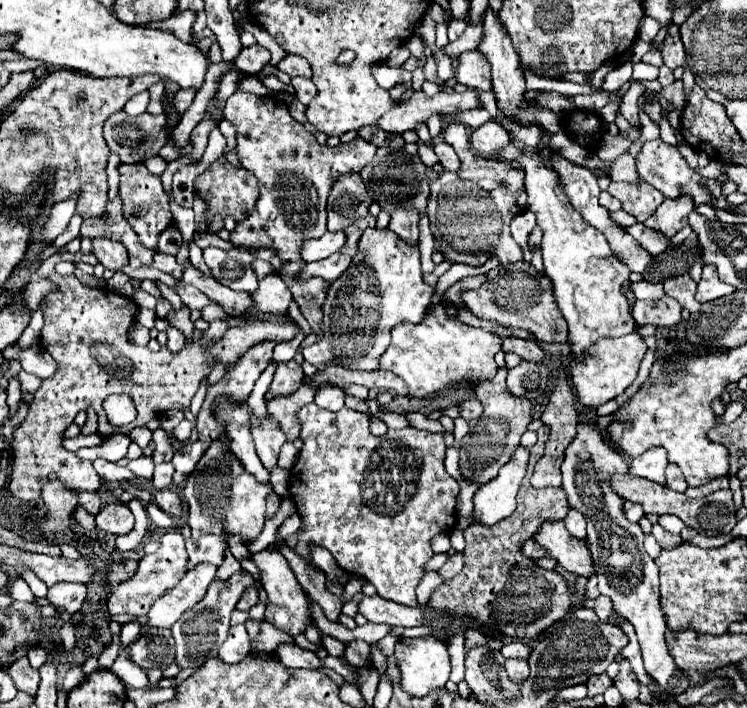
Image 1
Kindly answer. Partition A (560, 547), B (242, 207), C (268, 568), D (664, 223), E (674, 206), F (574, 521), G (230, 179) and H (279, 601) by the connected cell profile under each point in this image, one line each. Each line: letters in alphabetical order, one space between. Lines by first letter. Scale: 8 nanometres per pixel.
A
B G
C H
D E
F

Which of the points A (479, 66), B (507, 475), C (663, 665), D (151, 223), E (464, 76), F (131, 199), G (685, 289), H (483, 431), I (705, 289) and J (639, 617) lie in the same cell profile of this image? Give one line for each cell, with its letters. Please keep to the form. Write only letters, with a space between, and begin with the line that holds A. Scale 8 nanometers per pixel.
A E
B
C J
D F
G
H
I

